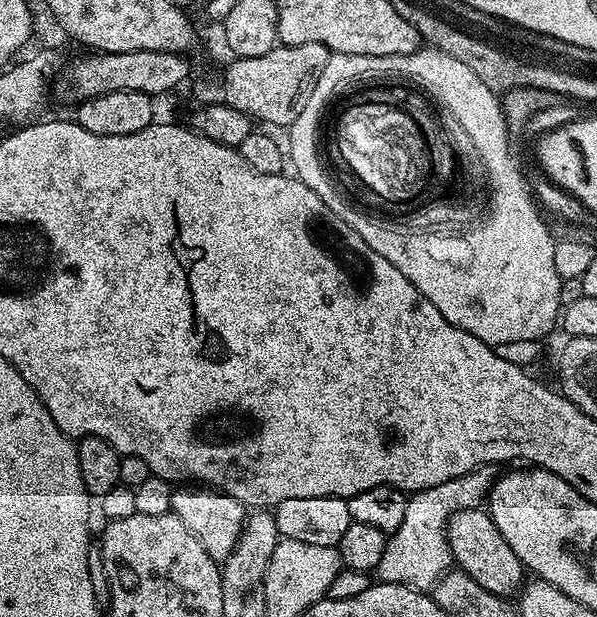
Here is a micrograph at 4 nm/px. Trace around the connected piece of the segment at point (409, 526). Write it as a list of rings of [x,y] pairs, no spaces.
[[[481,465],[472,472],[437,484],[436,487],[413,492],[407,498],[403,522],[397,531],[387,538],[384,556],[376,570],[377,578],[383,584],[408,586],[422,592],[433,590],[443,574],[449,572],[453,566],[446,533],[450,516],[460,510],[481,508],[499,475],[497,466]]]

